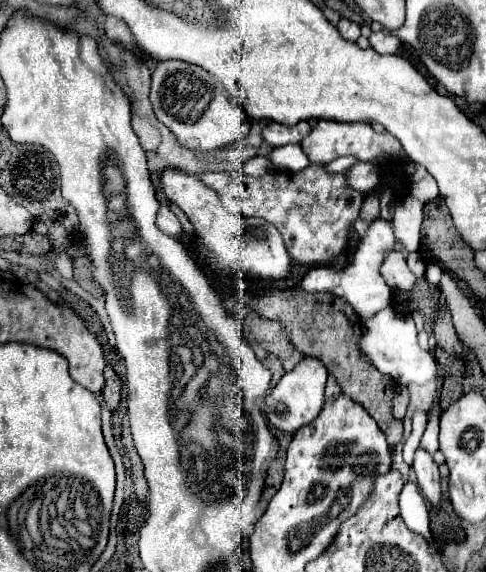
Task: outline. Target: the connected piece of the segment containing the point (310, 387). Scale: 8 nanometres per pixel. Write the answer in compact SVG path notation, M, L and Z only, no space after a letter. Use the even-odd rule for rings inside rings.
M303 357L301 363L293 371L285 373L283 379L275 385L275 389L265 397L263 411L269 423L273 423L277 429L287 433L295 433L299 427L311 423L319 415L325 403L325 397L323 397L325 381L327 381L325 365L315 357Z

